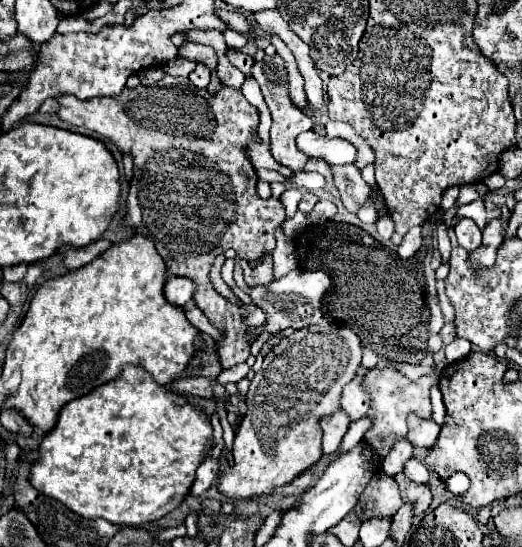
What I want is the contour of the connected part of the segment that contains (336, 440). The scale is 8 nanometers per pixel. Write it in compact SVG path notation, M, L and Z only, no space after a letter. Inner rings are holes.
M338 409L334 415L324 417L324 419L320 421L320 425L322 425L322 431L324 431L324 443L322 443L324 453L332 455L332 453L338 449L344 433L348 431L350 419L348 419L348 415L346 415L344 409Z

